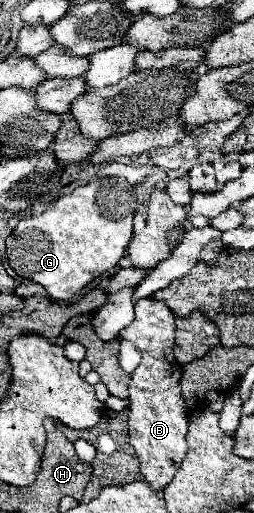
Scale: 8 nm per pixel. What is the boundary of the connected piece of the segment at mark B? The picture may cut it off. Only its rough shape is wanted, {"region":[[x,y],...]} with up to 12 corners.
{"region":[[137,301],[129,443],[161,491],[187,453],[175,315]]}

